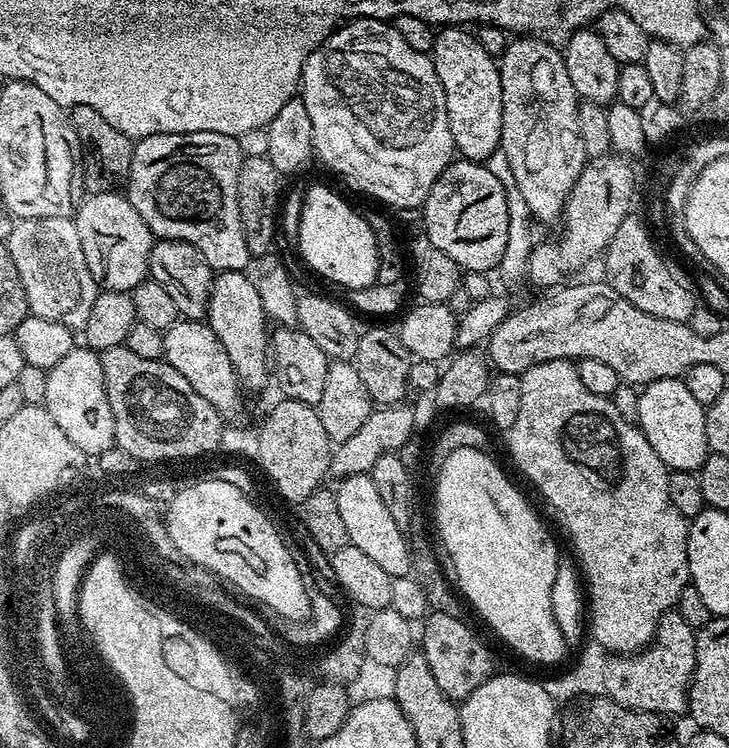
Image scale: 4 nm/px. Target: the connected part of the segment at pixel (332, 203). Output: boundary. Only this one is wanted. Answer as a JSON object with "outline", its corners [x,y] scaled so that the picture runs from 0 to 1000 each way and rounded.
{"outline":[[[444,246],[431,247],[412,273],[412,337],[436,368],[468,380],[472,388],[516,380],[516,313],[494,283],[488,285],[458,253]]]}

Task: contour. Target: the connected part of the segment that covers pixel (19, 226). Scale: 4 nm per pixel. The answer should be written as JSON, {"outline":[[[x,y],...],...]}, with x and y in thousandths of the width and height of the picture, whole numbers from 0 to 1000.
{"outline":[[[86,289],[27,294],[19,299],[8,325],[36,388],[40,418],[52,425],[69,425],[69,430],[85,430],[85,436],[100,441],[112,441],[118,425],[123,425],[123,409],[129,409],[134,381],[123,366],[123,356],[118,356],[103,293]]]}

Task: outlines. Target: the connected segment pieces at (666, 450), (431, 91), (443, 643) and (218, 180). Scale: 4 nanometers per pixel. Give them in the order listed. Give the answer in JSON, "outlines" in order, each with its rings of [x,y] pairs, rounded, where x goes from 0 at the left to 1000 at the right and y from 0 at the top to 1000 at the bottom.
{"outlines":[[[[937,507],[904,508],[896,513],[882,515],[875,537],[875,571],[883,579],[886,591],[897,596],[897,607],[908,612],[908,618],[925,631],[959,632],[963,618],[974,608],[968,586],[967,541],[949,531],[947,521],[941,521]]],[[[495,21],[491,27],[479,27],[468,31],[466,36],[450,47],[431,68],[420,78],[417,92],[412,100],[412,116],[409,128],[417,134],[420,148],[425,152],[427,172],[429,174],[429,199],[432,207],[455,230],[462,230],[477,246],[484,246],[494,257],[501,257],[505,262],[512,262],[516,267],[523,267],[527,273],[534,273],[538,281],[551,278],[575,279],[583,265],[590,259],[595,243],[612,227],[612,222],[620,218],[626,197],[617,179],[617,158],[612,152],[612,131],[606,120],[606,110],[601,110],[601,99],[595,94],[595,83],[586,70],[568,67],[551,52],[551,45],[546,45],[542,31],[527,24],[514,21]]],[[[612,816],[598,817],[594,817],[579,834],[582,838],[579,876],[584,880],[590,898],[595,901],[606,928],[612,928],[619,936],[634,939],[676,902],[675,877],[669,873],[668,864],[628,825],[606,818]]],[[[229,176],[191,183],[181,195],[176,269],[210,317],[261,324],[296,364],[336,362],[348,344],[337,329],[326,281],[326,227],[335,210],[325,183],[310,179]]]]}

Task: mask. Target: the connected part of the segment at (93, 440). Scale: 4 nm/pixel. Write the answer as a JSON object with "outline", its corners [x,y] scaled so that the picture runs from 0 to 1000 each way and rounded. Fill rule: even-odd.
{"outline":[[[102,463],[85,484],[64,493],[63,532],[59,541],[74,559],[81,574],[107,602],[118,607],[137,608],[151,603],[159,592],[156,580],[156,553],[143,520],[143,501],[137,472],[119,463]]]}

